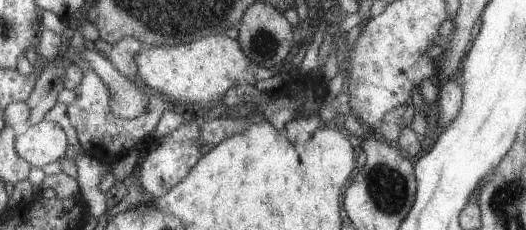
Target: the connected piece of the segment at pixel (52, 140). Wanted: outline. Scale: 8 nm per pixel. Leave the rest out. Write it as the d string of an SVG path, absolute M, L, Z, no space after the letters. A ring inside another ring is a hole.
M43 119L28 128L16 140L17 152L33 167L43 168L65 156L68 134L56 122Z

